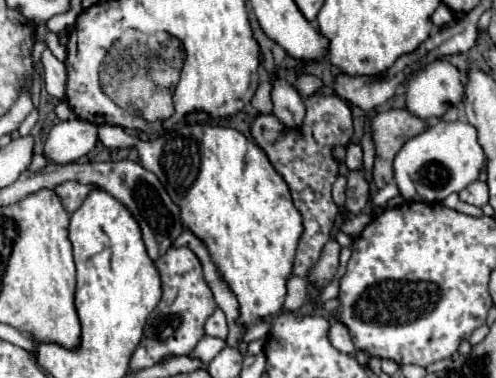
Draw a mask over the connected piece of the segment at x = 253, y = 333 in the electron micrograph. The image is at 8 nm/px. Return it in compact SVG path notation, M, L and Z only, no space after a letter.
M258 320L258 324L252 324L246 332L244 332L244 342L252 342L258 338L266 338L266 334L270 332L270 322L266 320Z

